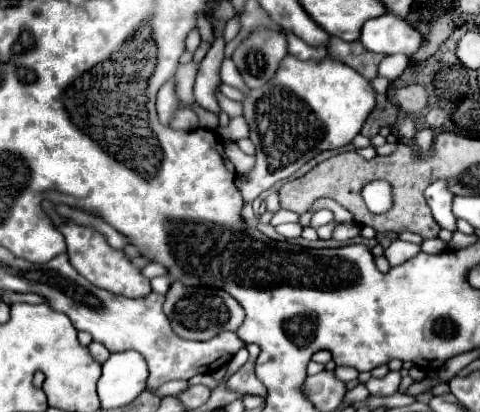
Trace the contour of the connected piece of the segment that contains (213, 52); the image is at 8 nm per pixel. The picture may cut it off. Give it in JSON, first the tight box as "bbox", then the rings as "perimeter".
{"bbox":[195,37,225,115],"perimeter":[[[215,37],[211,49],[207,51],[205,59],[199,65],[199,73],[197,73],[197,81],[195,81],[195,99],[197,99],[197,103],[203,109],[207,109],[215,115],[221,113],[215,91],[221,85],[219,67],[221,67],[221,61],[223,61],[223,47],[225,47],[223,37]]]}

